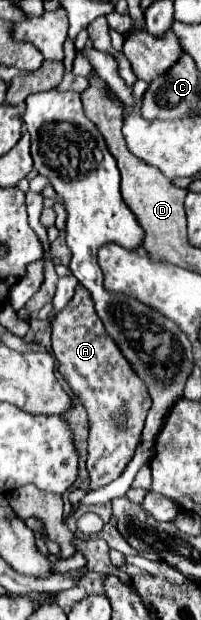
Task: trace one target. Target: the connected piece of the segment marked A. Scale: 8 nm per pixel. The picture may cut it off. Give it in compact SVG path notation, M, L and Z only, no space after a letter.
M82 284L76 286L72 300L52 324L52 350L60 362L62 376L88 410L90 436L86 470L90 474L90 488L102 488L116 480L130 462L134 448L140 442L150 396L144 382L134 374L134 370L130 370L126 358L122 358L116 342L106 334L96 316L92 296Z

